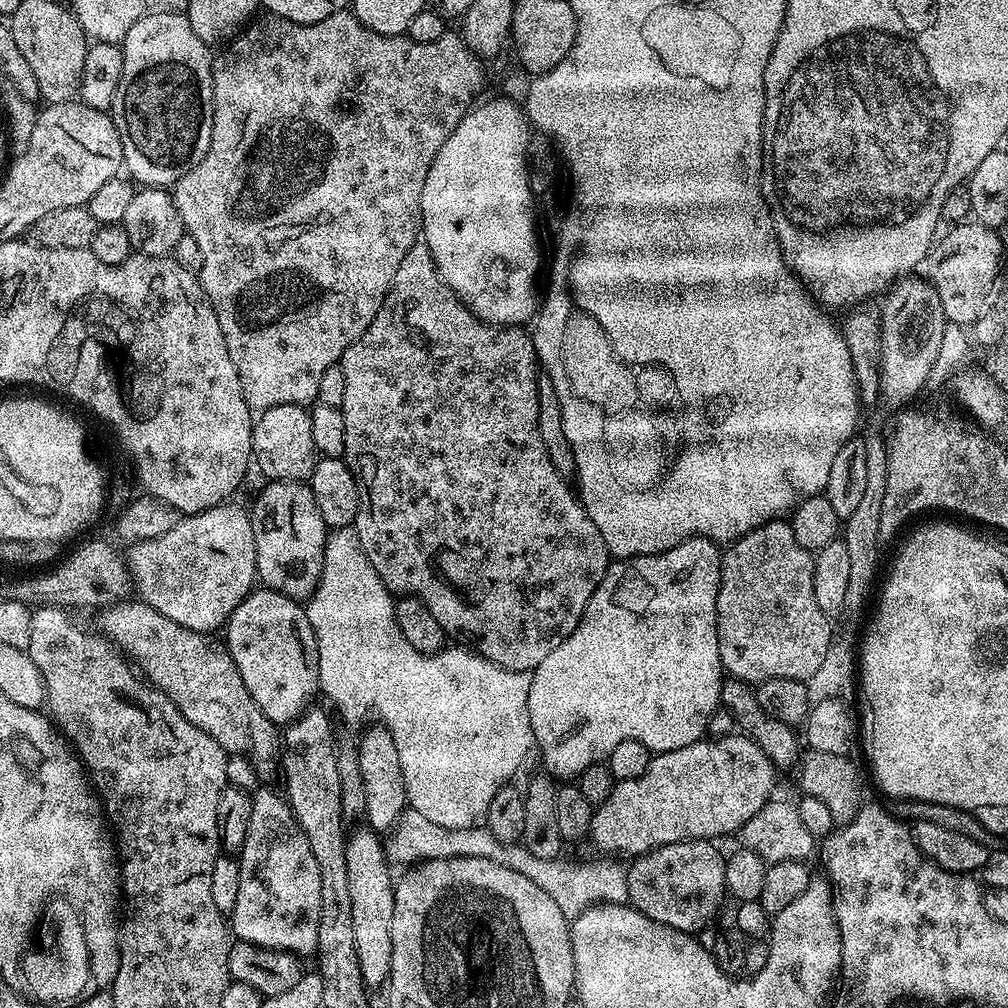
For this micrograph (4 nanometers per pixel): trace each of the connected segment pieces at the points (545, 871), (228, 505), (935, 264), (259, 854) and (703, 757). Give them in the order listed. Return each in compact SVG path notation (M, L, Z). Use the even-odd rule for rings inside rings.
M405 810L401 814L400 821L388 839L386 851L393 865L416 866L425 860L449 860L461 856L486 858L490 862L498 862L498 866L506 866L506 870L518 870L518 874L523 874L530 878L530 882L542 886L542 890L546 890L546 894L550 894L550 898L558 902L558 910L562 910L562 914L570 922L578 919L588 908L595 908L598 904L629 903L628 874L625 865L610 858L600 858L604 860L594 860L590 864L578 864L573 867L566 864L562 858L541 858L530 854L530 850L526 850L520 842L503 844L501 840L494 838L487 826L438 826L438 822L430 822L430 818L411 810Z
M225 502L205 512L184 516L178 526L162 534L162 538L138 542L131 545L126 552L126 558L138 583L138 592L140 588L144 595L141 596L143 603L195 632L212 634L217 631L215 628L223 629L230 614L234 614L237 606L253 591L258 580L252 517L247 507L239 508L232 503L236 502Z
M975 222L958 224L947 231L928 251L928 257L922 265L922 276L930 286L934 286L938 302L942 302L945 321L972 326L978 318L981 301L993 285L995 276L1002 272L1000 240L996 237L999 235L997 229Z
M260 786L251 793L250 826L246 826L246 842L238 853L242 882L238 882L238 902L234 902L234 910L230 913L230 932L237 941L246 944L273 948L276 952L291 952L297 958L311 957L318 946L322 874L318 874L314 850L310 850L310 842L306 842L306 834L296 821L292 807L277 792Z
M743 734L695 740L690 746L682 746L682 750L653 755L652 761L642 774L638 774L638 778L613 783L610 798L606 798L606 802L593 811L590 839L604 851L601 853L616 858L635 858L667 844L687 840L715 841L716 836L739 833L741 826L750 822L750 818L754 818L754 814L758 814L758 810L768 803L773 795L776 775L776 765L768 761L754 741Z

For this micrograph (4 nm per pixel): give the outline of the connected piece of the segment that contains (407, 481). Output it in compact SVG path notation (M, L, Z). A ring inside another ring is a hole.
M417 242L414 246L410 246L410 250L406 250L406 258L402 258L402 266L398 266L398 274L394 274L392 279L392 288L386 294L378 314L374 314L374 322L370 322L370 326L366 326L363 334L344 351L339 365L342 375L346 378L346 394L342 397L342 406L340 407L346 418L346 446L342 459L350 466L350 470L355 474L360 487L360 505L358 506L354 531L358 534L358 542L362 542L362 550L366 554L366 558L370 558L370 566L374 566L374 570L378 570L378 574L389 592L422 598L426 602L426 606L430 606L430 614L434 614L434 618L438 618L438 626L442 626L445 637L452 639L453 636L456 639L453 641L474 650L479 656L485 656L487 660L494 662L499 668L505 668L511 672L531 673L532 669L538 666L538 662L542 662L542 658L546 658L546 654L550 654L550 650L555 650L560 643L566 642L566 638L572 633L574 626L578 626L578 622L586 610L586 602L590 602L590 594L594 594L594 590L598 590L598 582L602 582L610 563L610 553L602 534L598 534L598 526L594 526L594 522L590 522L573 485L569 481L569 485L564 481L567 479L554 466L550 454L546 454L546 446L542 446L542 434L538 434L538 386L536 385L538 361L531 335L520 326L488 324L486 321L480 320L465 306L463 300L456 295L456 291L440 277L440 267L434 262L427 244Z

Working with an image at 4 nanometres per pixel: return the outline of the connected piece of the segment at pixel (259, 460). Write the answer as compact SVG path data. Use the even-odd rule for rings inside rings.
M298 404L274 406L255 417L252 425L252 459L265 481L307 481L318 459L314 437L310 430L310 411Z

